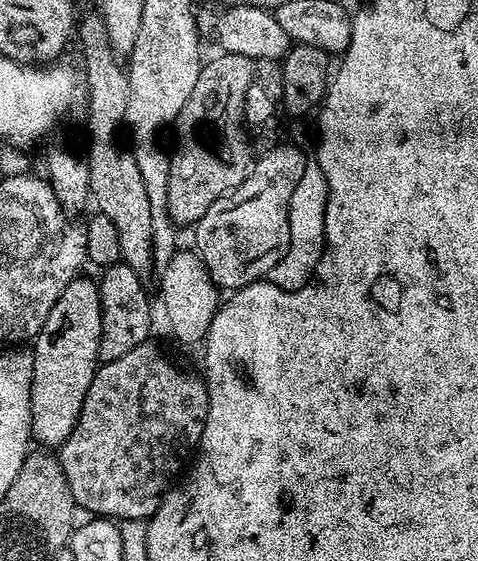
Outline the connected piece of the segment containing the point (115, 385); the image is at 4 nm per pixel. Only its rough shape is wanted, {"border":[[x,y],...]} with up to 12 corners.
{"border":[[145,340],[97,365],[58,448],[77,507],[147,520],[208,390]]}

